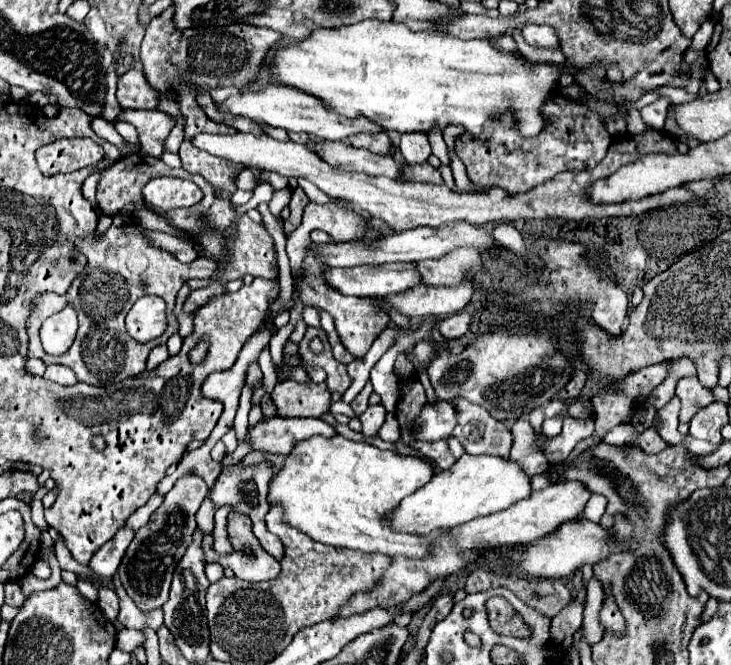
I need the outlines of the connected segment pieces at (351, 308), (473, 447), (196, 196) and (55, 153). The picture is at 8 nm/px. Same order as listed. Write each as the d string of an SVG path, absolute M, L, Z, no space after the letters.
M309 253L305 257L303 281L301 281L301 299L309 307L321 307L327 313L331 313L345 349L349 353L353 353L355 357L363 357L369 351L369 347L373 345L373 341L379 337L379 333L389 325L389 315L383 309L379 309L371 297L347 297L347 295L339 293L337 289L333 289L323 277L325 269L327 269L327 265L315 253Z
M469 401L451 403L455 405L455 409L459 409L459 425L455 427L453 435L459 439L467 453L509 457L513 437L501 421L493 419L483 407Z
M157 177L145 185L143 197L149 205L167 211L175 207L191 207L201 201L203 193L193 181L177 177Z
M59 139L36 151L39 169L45 175L70 173L99 163L105 152L93 139Z

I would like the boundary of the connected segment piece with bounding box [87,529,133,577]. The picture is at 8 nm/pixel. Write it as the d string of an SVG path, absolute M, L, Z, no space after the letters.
M119 529L117 535L107 541L87 563L87 567L97 573L97 575L114 575L123 559L127 550L129 541L133 539L133 531L131 529Z

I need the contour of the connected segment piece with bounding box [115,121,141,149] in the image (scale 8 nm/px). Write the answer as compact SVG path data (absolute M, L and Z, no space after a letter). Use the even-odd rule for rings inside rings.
M120 121L115 123L115 128L125 141L127 141L127 143L131 143L131 145L139 147L140 149L141 145L138 133L133 125L125 121Z

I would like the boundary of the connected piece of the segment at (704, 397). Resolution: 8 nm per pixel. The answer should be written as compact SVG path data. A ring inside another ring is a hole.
M683 377L677 383L677 395L681 399L681 415L679 423L689 423L689 419L705 405L709 405L713 399L711 391L705 389L697 377Z

